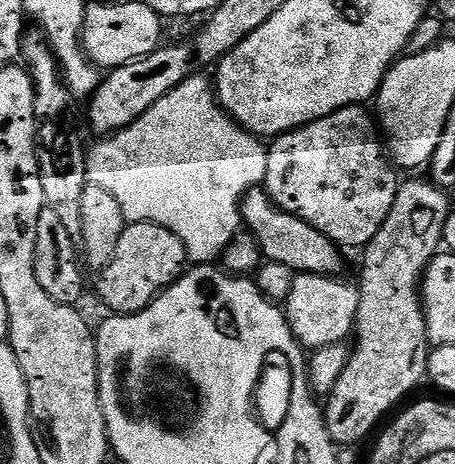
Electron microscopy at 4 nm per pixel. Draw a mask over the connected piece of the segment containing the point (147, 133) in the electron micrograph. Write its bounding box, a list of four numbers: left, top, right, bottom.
[86,76,268,264]

